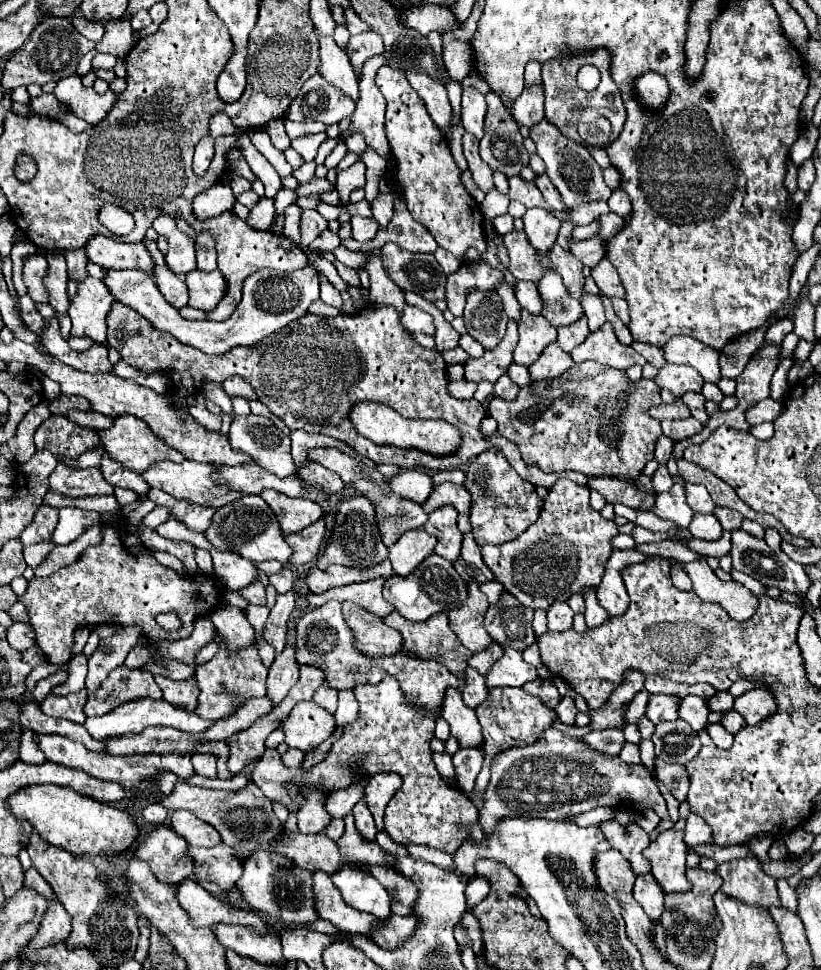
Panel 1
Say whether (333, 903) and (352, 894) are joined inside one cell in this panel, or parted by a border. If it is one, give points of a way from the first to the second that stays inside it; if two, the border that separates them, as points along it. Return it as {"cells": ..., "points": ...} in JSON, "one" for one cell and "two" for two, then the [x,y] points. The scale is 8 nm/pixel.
{"cells":"two","points":[[331,875],[333,886],[341,893],[345,904],[360,910],[362,913],[372,914],[374,917],[382,919]]}

